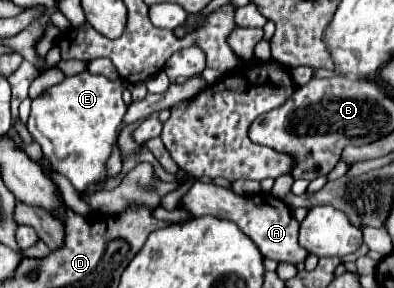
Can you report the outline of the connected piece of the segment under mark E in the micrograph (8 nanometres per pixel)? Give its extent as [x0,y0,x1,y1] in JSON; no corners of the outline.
[27,70,127,192]

